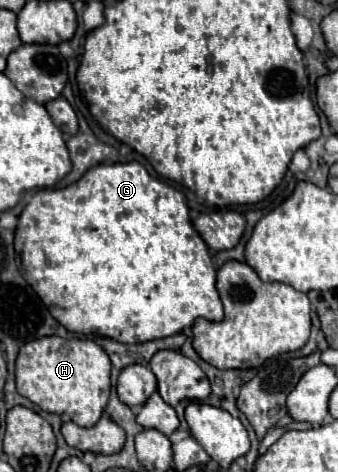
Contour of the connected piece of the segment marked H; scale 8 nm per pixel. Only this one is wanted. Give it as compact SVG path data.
M40 337L20 347L16 357L16 389L42 411L68 415L80 427L92 427L102 417L110 395L110 359L90 339Z

